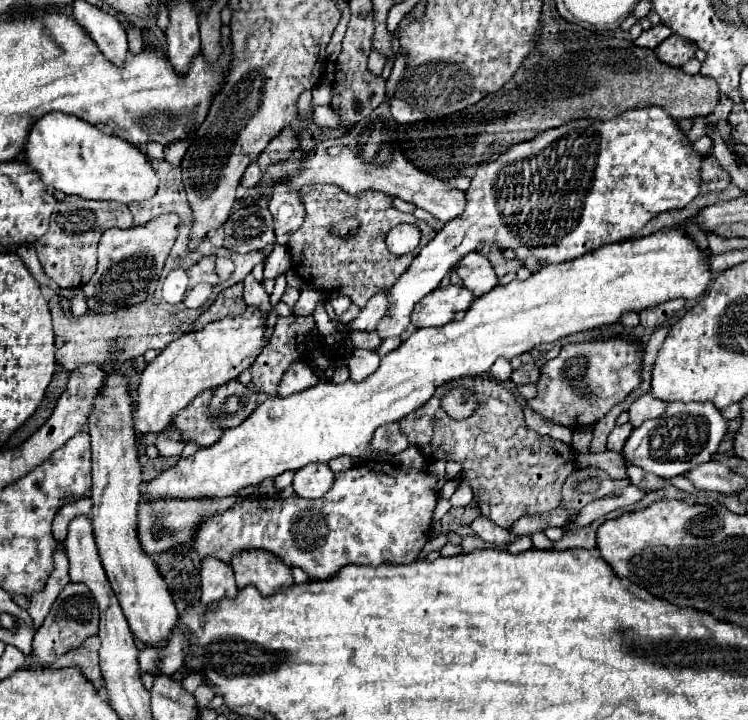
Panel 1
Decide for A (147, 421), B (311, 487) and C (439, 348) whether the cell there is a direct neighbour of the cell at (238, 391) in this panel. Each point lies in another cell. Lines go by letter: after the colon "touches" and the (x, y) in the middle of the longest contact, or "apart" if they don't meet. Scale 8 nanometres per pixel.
A: touches (225, 383)
B: apart
C: touches (243, 420)

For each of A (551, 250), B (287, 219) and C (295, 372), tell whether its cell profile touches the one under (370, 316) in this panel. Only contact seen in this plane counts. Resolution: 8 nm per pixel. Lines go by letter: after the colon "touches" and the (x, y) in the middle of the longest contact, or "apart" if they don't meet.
A: touches (386, 313)
B: apart
C: apart

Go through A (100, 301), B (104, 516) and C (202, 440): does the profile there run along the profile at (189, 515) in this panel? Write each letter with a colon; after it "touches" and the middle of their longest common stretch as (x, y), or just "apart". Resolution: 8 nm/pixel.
A: apart
B: touches (137, 532)
C: apart

